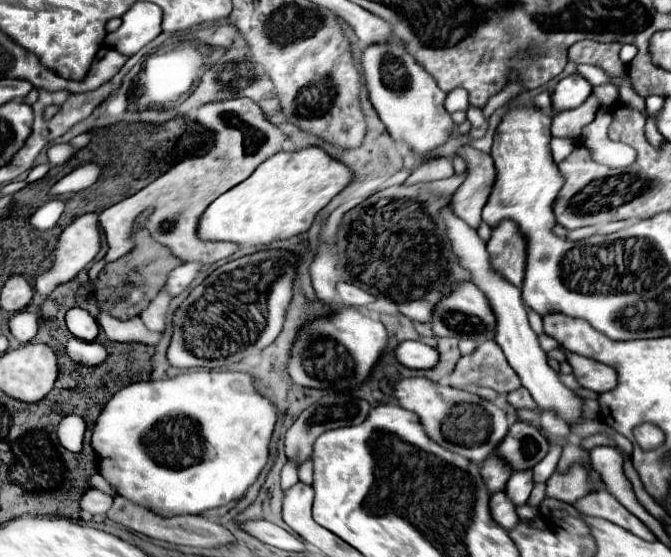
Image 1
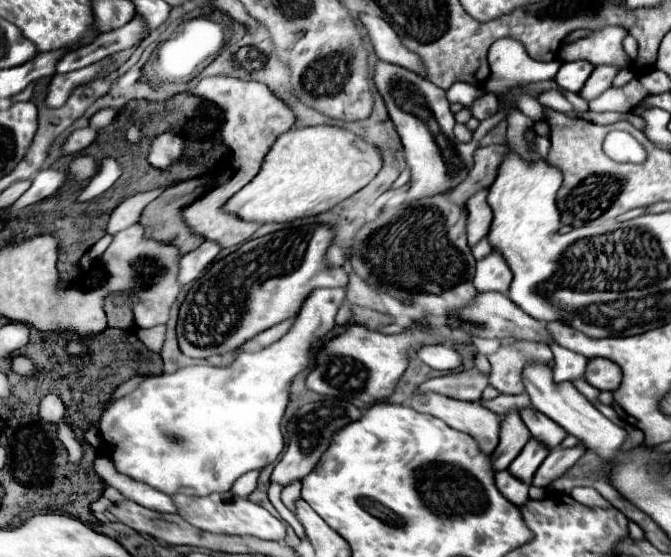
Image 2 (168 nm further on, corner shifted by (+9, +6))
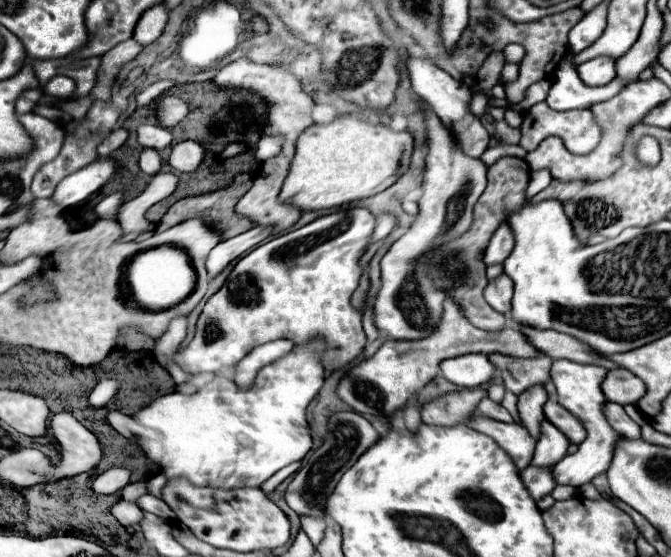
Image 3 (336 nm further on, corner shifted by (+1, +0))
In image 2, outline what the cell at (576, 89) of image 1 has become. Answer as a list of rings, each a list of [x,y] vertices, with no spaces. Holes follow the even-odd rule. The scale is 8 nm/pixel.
[[[572,61],[572,63],[562,63],[560,71],[556,73],[554,81],[558,83],[558,87],[562,87],[564,91],[574,91],[578,93],[586,79],[590,77],[590,73],[594,71],[594,65],[584,63],[584,61]]]

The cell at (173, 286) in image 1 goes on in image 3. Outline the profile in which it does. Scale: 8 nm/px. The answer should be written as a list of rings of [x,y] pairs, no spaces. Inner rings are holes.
[[[254,227],[242,235],[236,235],[232,239],[226,239],[222,241],[220,245],[216,245],[208,259],[206,259],[206,269],[208,269],[208,275],[210,277],[216,277],[218,273],[222,273],[222,269],[232,263],[234,259],[240,259],[244,257],[248,251],[252,251],[258,243],[266,241],[270,235],[272,235],[274,229],[270,227]]]

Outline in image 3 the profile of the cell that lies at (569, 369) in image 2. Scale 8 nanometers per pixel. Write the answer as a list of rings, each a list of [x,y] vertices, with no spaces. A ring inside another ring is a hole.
[[[568,359],[552,361],[550,377],[552,377],[552,383],[556,385],[556,391],[558,391],[558,403],[564,405],[572,415],[576,415],[588,431],[588,437],[584,439],[584,443],[578,445],[578,451],[574,455],[566,455],[562,461],[556,463],[554,477],[556,477],[558,485],[582,487],[582,485],[590,483],[594,477],[606,473],[612,463],[614,447],[620,441],[620,433],[610,427],[610,423],[604,415],[606,397],[604,397],[600,385],[606,379],[606,373],[608,371],[604,367],[596,367],[596,365],[582,365],[582,363],[574,363]]]

